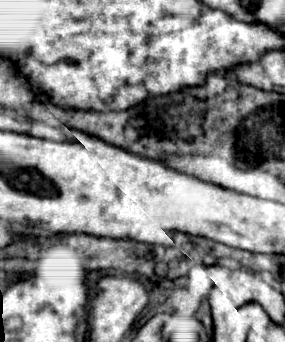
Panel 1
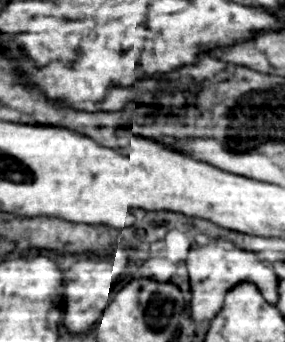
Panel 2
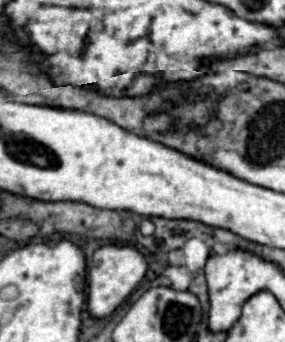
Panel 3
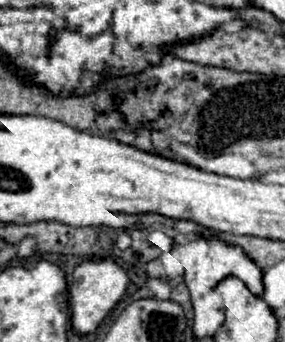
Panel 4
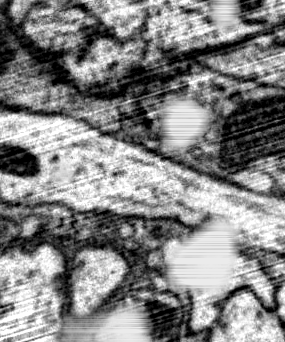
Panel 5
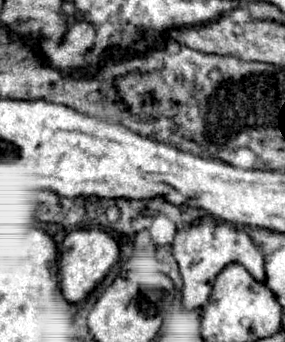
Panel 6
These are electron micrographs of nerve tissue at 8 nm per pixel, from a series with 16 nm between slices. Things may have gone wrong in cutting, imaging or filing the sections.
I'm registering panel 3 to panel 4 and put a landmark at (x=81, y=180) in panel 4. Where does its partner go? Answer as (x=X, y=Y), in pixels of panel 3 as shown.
(x=124, y=179)

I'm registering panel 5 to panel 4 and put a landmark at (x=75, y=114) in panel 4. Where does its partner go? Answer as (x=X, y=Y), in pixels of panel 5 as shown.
(x=101, y=116)

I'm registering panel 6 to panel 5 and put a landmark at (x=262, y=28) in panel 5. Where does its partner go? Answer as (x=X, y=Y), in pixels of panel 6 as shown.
(x=238, y=4)

